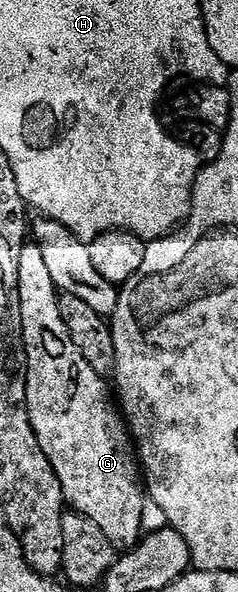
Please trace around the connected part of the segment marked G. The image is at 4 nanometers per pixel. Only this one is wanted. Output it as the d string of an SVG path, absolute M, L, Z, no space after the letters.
M39 243L24 244L21 251L20 305L24 323L24 345L28 355L27 410L39 435L39 441L42 442L44 451L51 456L53 467L61 479L63 496L70 504L71 501L75 504L72 506L78 512L93 519L93 523L97 523L97 527L101 527L101 531L105 531L105 535L111 538L112 542L134 543L144 532L145 489L141 484L141 461L137 456L137 445L129 432L120 406L113 400L112 390L110 393L103 382L104 374L91 366L91 360L84 355L83 348L67 326L56 274L52 273Z

